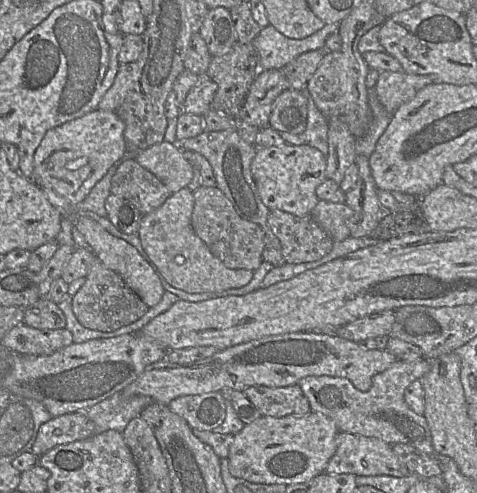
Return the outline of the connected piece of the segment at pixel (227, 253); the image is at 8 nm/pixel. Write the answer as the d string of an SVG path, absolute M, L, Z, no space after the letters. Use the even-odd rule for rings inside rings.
M200 186L193 192L194 207L191 225L196 235L211 253L230 269L247 269L253 272L263 262L264 232L255 223L241 218L230 200L217 187Z

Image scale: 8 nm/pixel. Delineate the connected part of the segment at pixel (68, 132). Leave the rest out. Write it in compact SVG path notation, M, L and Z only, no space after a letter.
M100 109L48 130L34 154L32 181L52 189L71 205L81 203L110 167L124 159L124 130L125 123L115 113Z

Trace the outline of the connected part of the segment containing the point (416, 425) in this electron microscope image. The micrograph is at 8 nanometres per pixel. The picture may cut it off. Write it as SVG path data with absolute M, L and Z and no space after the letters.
M426 357L413 362L396 360L385 371L372 378L372 386L367 391L360 391L354 387L350 380L344 377L333 376L307 376L297 383L310 403L310 411L324 414L330 418L340 432L359 434L366 437L380 439L390 445L396 443L409 444L423 453L437 459L433 448L431 432L427 420L423 415L415 413L404 400L406 388L415 380L421 379L431 367L431 362Z

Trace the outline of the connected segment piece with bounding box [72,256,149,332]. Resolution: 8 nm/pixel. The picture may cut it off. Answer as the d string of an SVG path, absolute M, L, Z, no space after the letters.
M96 256L84 285L72 298L72 309L84 327L112 332L140 319L149 309L116 272L108 269Z

